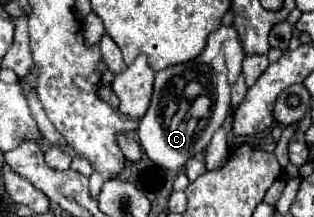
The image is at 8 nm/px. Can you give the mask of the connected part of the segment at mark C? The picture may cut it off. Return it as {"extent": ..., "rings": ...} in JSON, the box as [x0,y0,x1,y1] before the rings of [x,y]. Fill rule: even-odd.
{"extent":[139,26,245,170],"rings":[[[221,26],[219,30],[211,32],[207,38],[205,50],[191,62],[169,66],[165,70],[159,70],[155,74],[155,88],[153,98],[147,114],[141,118],[139,126],[139,142],[147,158],[151,158],[155,164],[161,164],[169,170],[183,168],[185,160],[193,158],[197,152],[203,152],[203,148],[209,144],[213,132],[223,124],[223,120],[229,114],[231,108],[231,86],[235,84],[237,76],[241,74],[241,62],[245,58],[245,50],[241,46],[239,34],[235,26]],[[223,54],[223,66],[225,70],[215,70],[211,64],[215,56]],[[189,86],[199,86],[199,96],[195,96]],[[205,96],[211,106],[207,116],[193,116],[191,110],[195,106],[195,98]]]}

